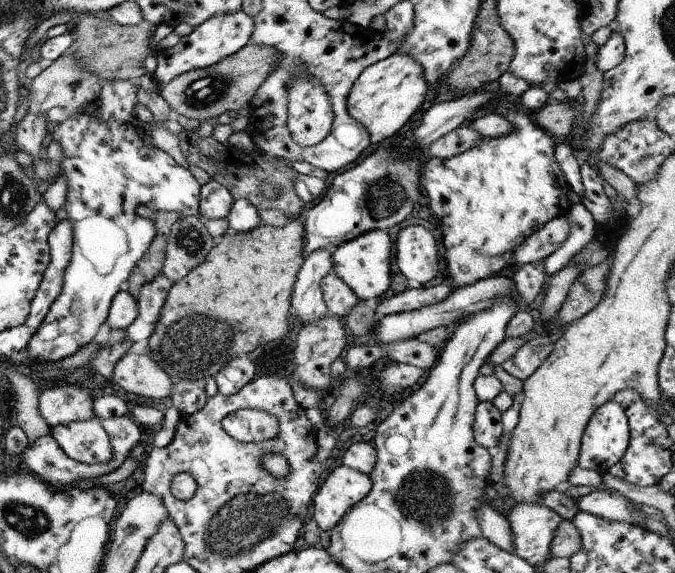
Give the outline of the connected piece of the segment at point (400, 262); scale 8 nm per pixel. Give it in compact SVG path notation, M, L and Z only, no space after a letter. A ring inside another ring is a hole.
M408 226L396 240L396 264L413 285L434 280L440 272L440 254L432 232L424 226Z

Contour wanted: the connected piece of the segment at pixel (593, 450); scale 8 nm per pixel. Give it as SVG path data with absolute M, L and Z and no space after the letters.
M614 400L606 401L594 411L591 420L584 428L577 464L582 468L594 470L603 475L609 472L611 466L622 460L622 456L628 448L629 440L629 422L624 409Z

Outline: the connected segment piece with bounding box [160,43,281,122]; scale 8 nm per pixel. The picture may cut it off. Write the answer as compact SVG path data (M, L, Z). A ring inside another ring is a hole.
M247 44L239 52L204 69L186 72L169 84L160 86L160 95L178 115L190 120L206 121L226 112L248 107L256 90L277 65L281 55L271 47Z

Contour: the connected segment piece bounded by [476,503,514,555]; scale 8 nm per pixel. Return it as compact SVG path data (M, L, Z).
M491 503L482 506L482 508L476 512L476 520L478 520L478 524L480 524L482 537L493 542L500 550L514 555L512 528L508 519L492 509Z

